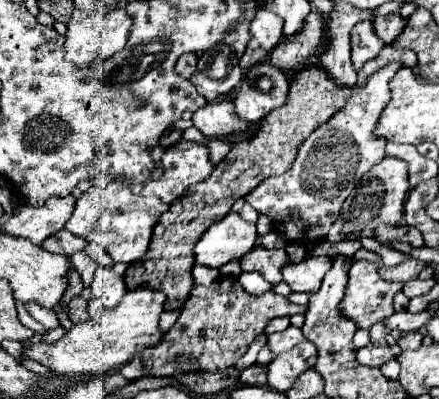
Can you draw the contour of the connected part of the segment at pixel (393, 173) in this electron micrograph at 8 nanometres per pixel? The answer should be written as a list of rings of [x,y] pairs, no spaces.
[[[384,156],[376,166],[372,166],[370,172],[362,176],[362,180],[356,184],[356,190],[352,190],[352,194],[346,198],[346,202],[342,204],[340,218],[330,228],[326,240],[340,242],[342,238],[374,236],[374,228],[378,224],[400,224],[404,212],[404,198],[408,190],[408,164],[400,158]]]

